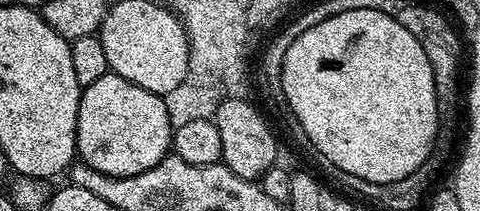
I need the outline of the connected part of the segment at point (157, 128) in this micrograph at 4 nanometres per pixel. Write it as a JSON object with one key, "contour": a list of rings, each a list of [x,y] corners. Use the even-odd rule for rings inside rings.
{"contour":[[[108,72],[99,82],[91,82],[91,86],[82,88],[79,114],[77,115],[77,156],[80,163],[91,166],[108,176],[134,176],[143,174],[143,170],[151,170],[160,160],[170,155],[173,142],[173,126],[168,118],[167,106],[163,96],[156,96],[151,90],[143,90],[143,86],[135,86],[122,76]]]}

